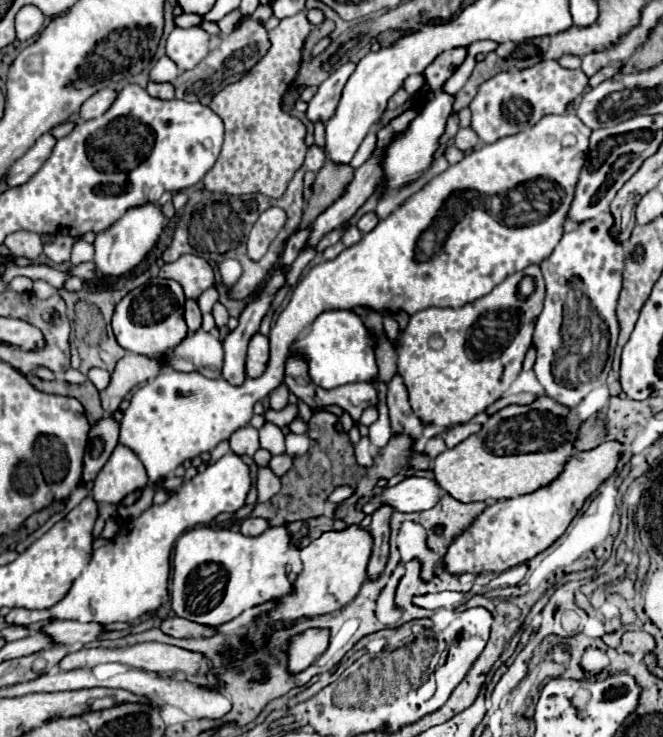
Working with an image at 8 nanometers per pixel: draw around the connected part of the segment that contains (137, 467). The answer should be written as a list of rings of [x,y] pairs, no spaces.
[[[118,444],[94,480],[92,498],[96,502],[118,504],[126,494],[142,490],[146,484],[148,474],[140,458],[130,448]]]

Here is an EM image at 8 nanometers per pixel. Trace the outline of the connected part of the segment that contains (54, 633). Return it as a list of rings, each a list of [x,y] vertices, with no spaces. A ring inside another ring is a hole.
[[[52,620],[48,626],[42,628],[56,644],[66,642],[92,642],[100,634],[104,634],[104,626],[98,622],[76,622],[76,620]]]

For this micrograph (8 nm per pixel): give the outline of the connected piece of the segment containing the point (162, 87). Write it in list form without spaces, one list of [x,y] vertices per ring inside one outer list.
[[[148,82],[148,94],[154,98],[162,98],[162,100],[172,100],[174,98],[174,86],[170,82]]]

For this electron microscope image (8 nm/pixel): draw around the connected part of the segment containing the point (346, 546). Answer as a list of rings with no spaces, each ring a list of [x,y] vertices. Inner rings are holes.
[[[350,524],[344,530],[328,530],[320,538],[312,540],[300,550],[304,570],[294,582],[294,592],[280,600],[280,604],[268,614],[272,620],[280,620],[290,626],[294,620],[308,616],[320,616],[344,608],[360,590],[366,578],[366,566],[372,554],[372,536],[358,524]]]

